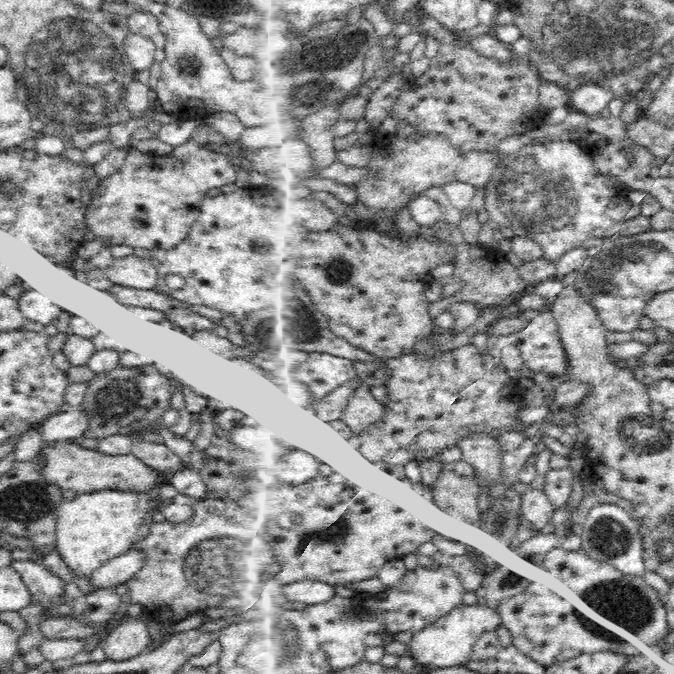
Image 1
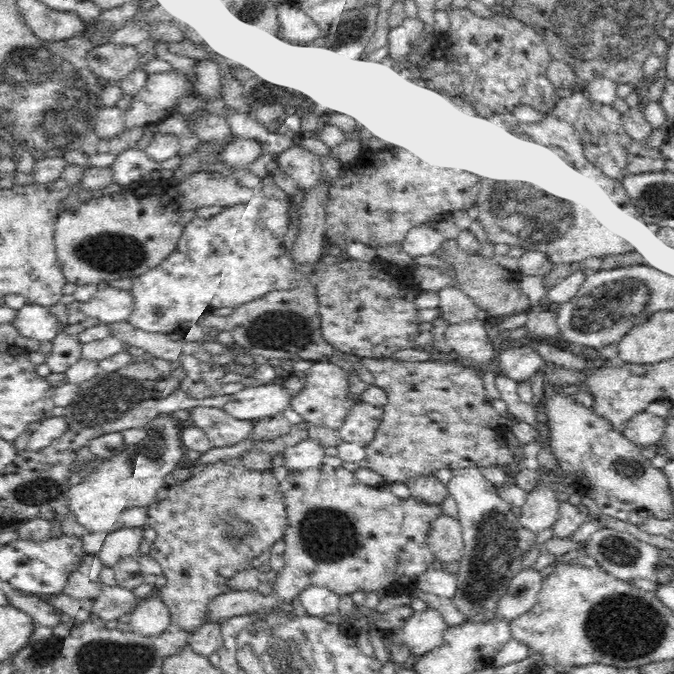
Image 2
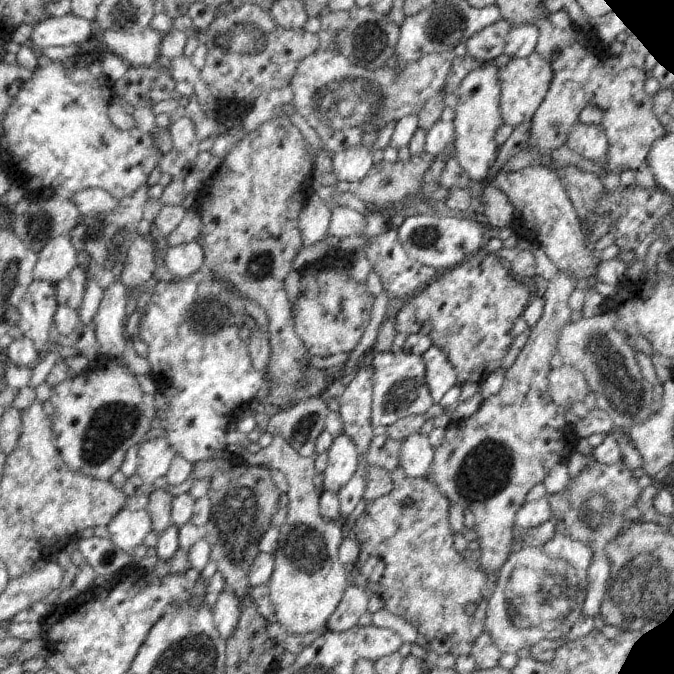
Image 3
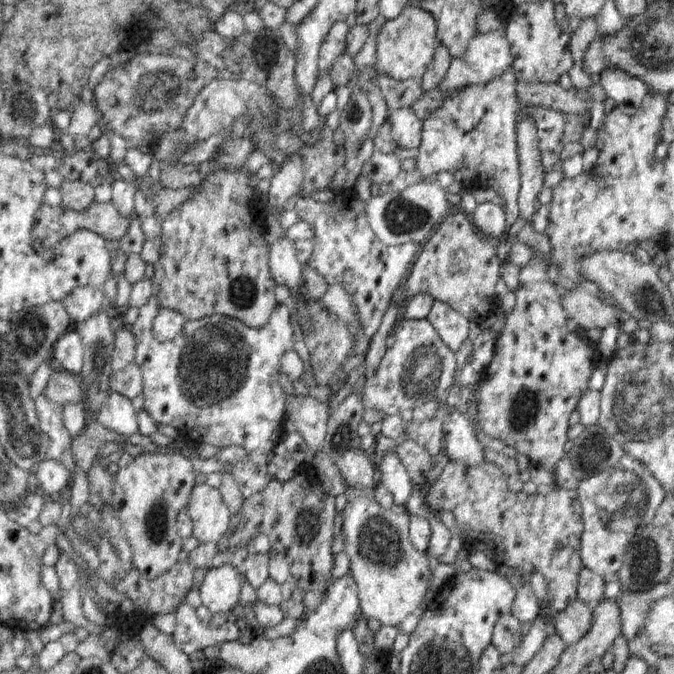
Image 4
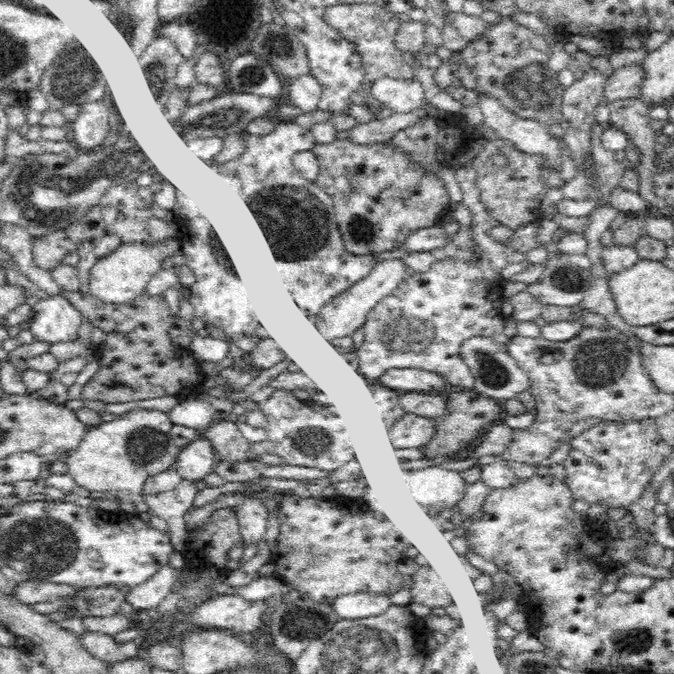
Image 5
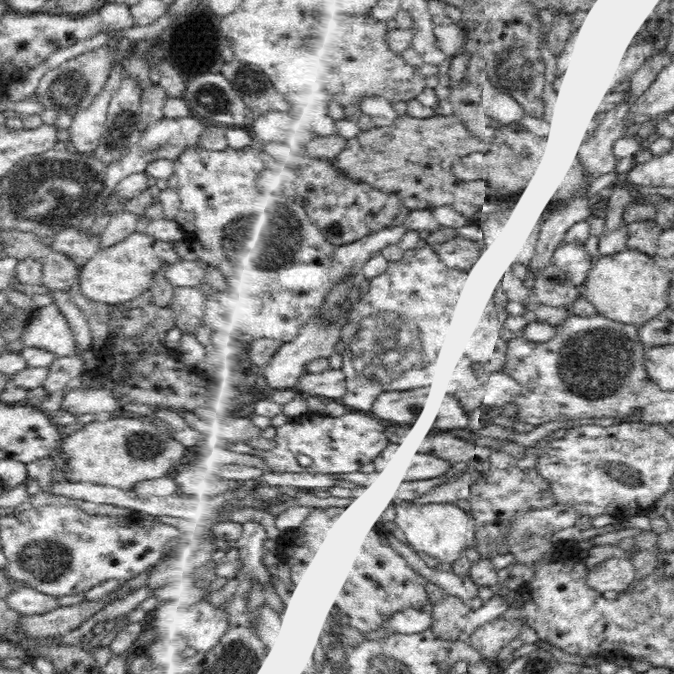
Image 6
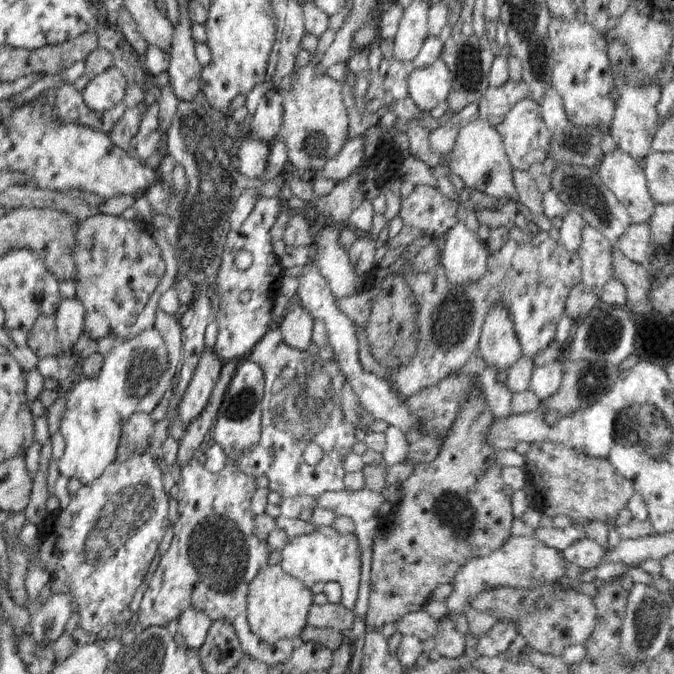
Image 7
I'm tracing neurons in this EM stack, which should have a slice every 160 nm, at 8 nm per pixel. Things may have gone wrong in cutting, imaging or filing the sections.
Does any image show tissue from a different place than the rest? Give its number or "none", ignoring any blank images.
none

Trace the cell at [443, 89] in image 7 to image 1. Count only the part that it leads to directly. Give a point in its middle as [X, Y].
[42, 306]

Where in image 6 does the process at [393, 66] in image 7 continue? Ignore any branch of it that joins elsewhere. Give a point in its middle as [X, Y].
[60, 371]

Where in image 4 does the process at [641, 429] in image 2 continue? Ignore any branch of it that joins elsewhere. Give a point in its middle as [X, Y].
[486, 56]

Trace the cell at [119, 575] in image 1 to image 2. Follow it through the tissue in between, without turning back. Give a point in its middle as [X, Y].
[125, 543]

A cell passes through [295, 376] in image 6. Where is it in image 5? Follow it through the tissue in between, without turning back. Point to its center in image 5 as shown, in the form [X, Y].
[343, 315]

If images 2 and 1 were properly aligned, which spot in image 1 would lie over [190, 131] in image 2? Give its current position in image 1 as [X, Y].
[197, 120]

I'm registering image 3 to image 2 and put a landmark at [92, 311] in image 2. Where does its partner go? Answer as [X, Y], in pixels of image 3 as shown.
[147, 474]

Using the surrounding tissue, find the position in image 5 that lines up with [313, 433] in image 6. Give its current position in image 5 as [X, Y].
[298, 431]

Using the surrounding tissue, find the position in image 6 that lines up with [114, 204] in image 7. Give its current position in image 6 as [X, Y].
[283, 574]

